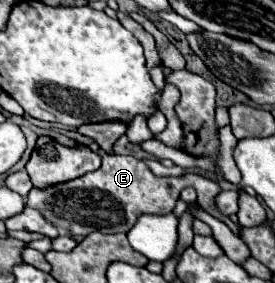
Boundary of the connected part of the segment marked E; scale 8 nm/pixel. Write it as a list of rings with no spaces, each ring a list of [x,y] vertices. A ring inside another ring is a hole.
[[[104,154],[102,166],[90,174],[48,188],[34,186],[32,192],[28,194],[26,204],[40,210],[46,222],[50,222],[56,228],[66,228],[72,236],[88,236],[90,232],[116,234],[116,232],[128,232],[142,212],[170,214],[174,210],[174,204],[178,202],[180,192],[186,186],[194,186],[200,196],[200,204],[206,206],[206,210],[212,216],[224,220],[234,234],[238,234],[238,224],[234,224],[226,216],[220,216],[212,204],[214,196],[220,192],[218,184],[194,174],[182,174],[178,178],[158,178],[150,172],[150,168],[142,160],[134,156]]]

